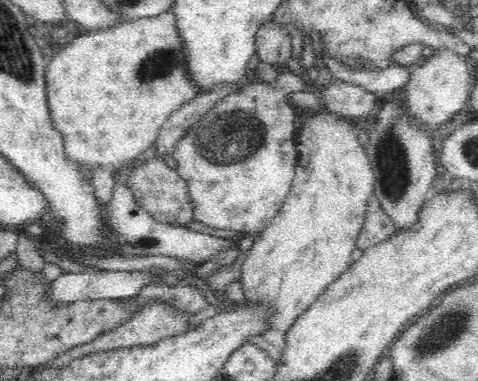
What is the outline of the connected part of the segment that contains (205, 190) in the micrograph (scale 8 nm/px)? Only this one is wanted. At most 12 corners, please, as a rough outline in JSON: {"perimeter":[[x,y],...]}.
{"perimeter":[[282,67],[175,145],[194,219],[259,235],[295,179]]}

